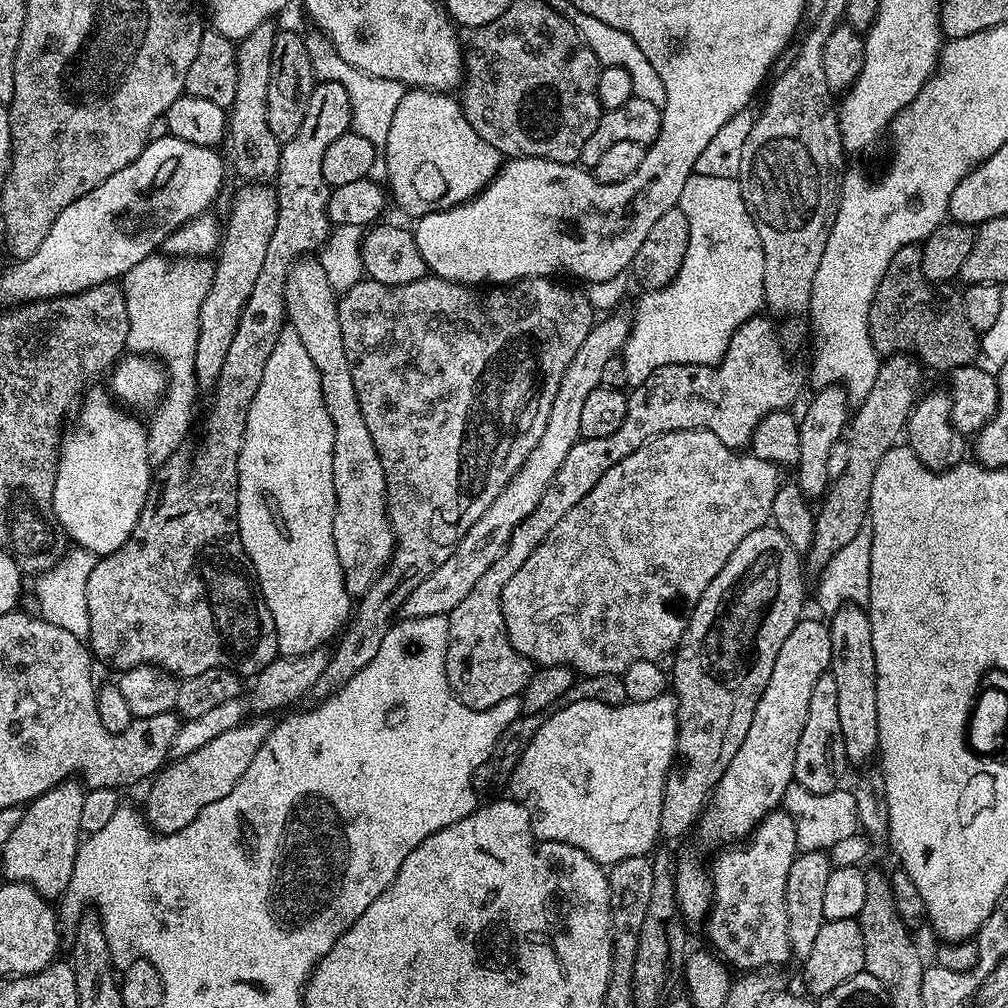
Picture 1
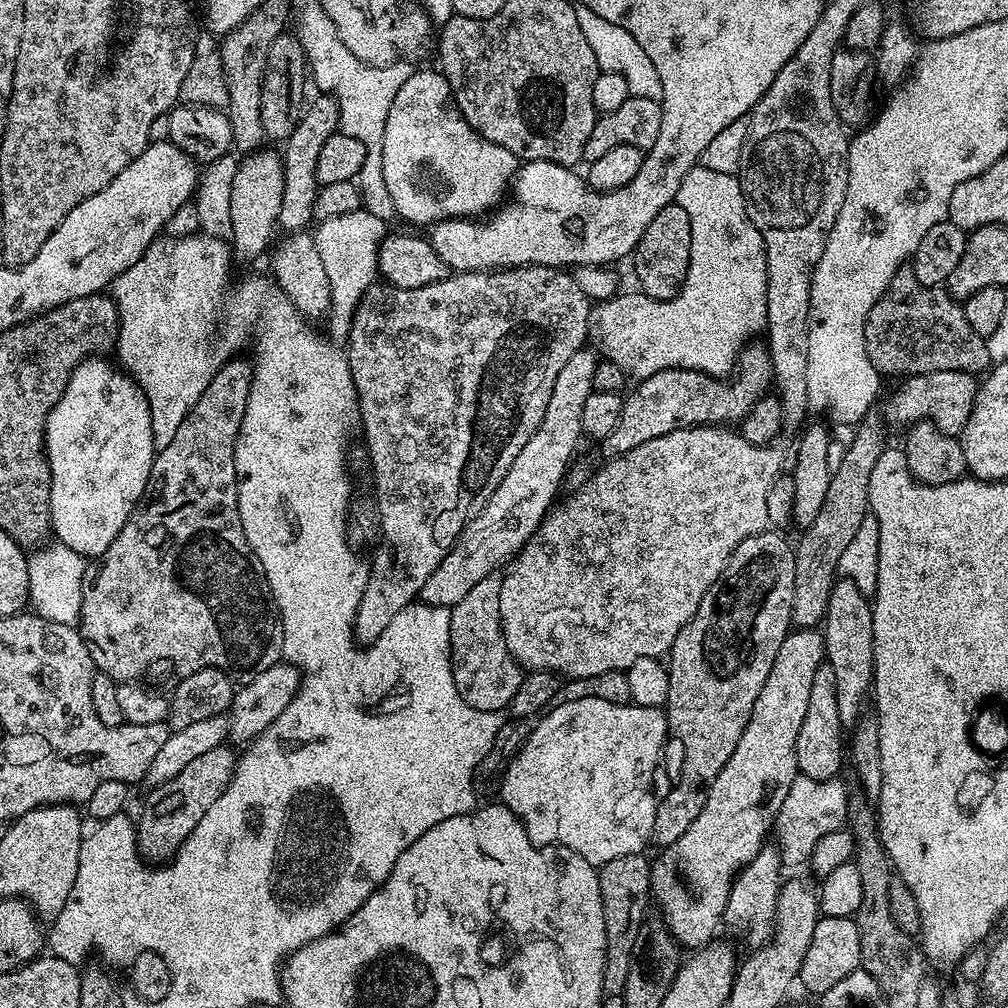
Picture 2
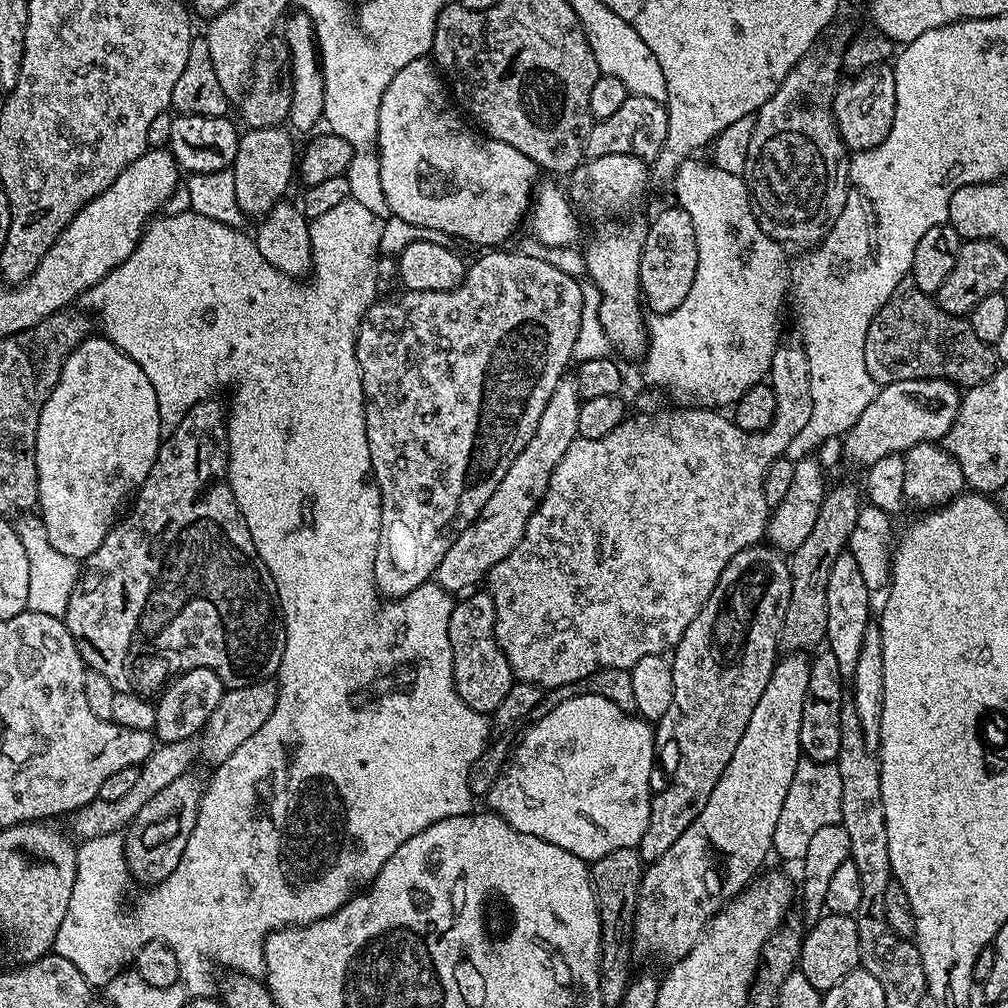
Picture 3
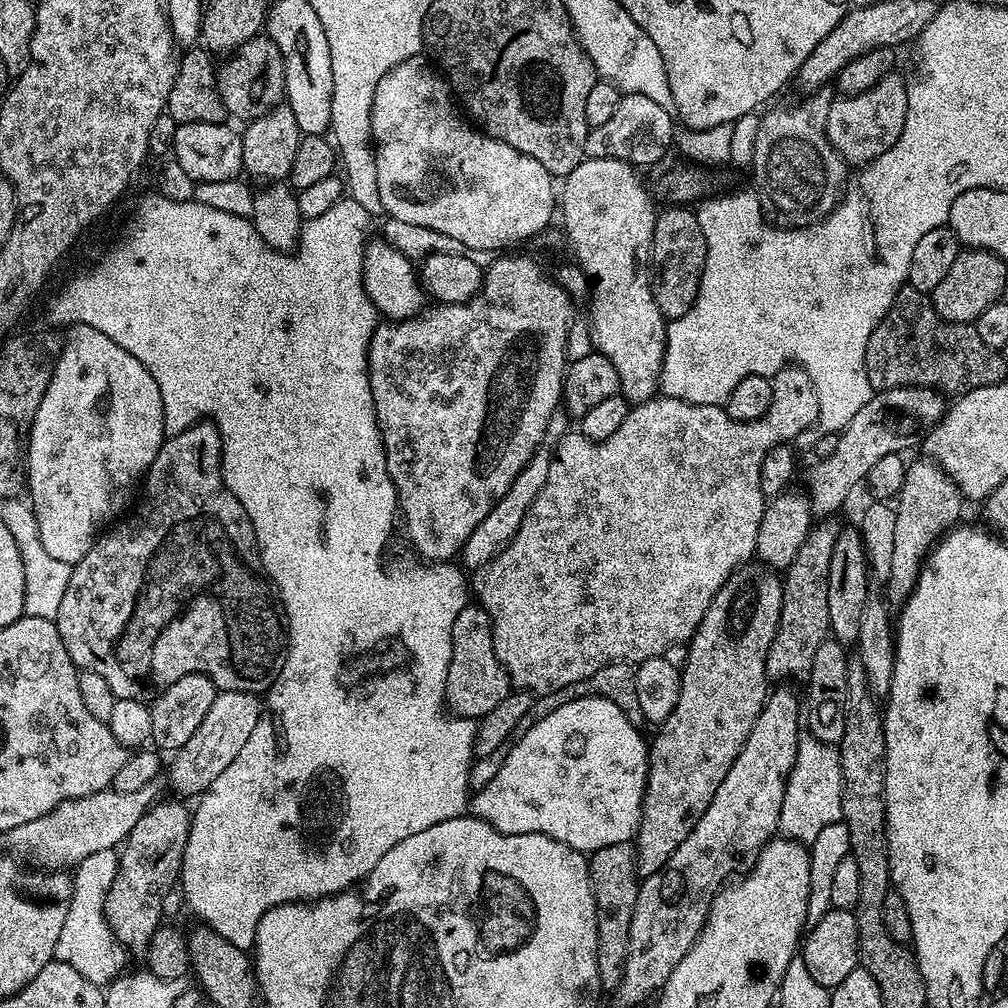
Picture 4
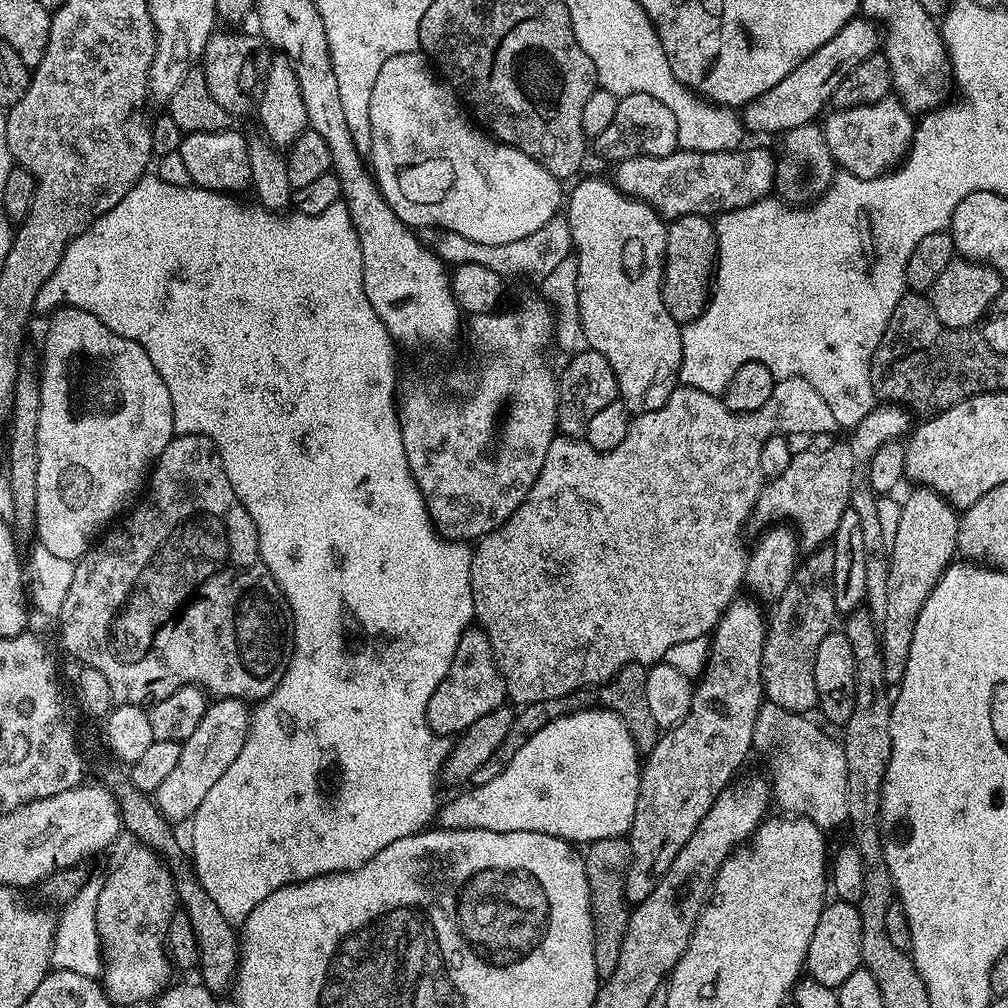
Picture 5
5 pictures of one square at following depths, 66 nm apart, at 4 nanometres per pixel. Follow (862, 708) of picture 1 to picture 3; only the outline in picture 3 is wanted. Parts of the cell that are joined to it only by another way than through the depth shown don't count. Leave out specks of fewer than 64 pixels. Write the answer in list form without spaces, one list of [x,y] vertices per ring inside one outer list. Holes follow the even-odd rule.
[[[847,550],[838,554],[830,568],[830,582],[826,582],[826,648],[834,654],[838,670],[845,678],[852,678],[855,674],[866,628],[874,616],[874,608],[872,612],[868,599],[870,593],[862,578],[862,570],[858,570],[858,562],[854,562]]]

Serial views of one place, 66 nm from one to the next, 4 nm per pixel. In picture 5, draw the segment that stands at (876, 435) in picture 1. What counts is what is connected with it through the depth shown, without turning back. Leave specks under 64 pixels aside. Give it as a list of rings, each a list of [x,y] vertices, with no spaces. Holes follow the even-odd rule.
[[[831,546],[811,549],[808,556],[799,561],[796,572],[790,578],[790,586],[775,601],[773,612],[766,624],[764,649],[762,650],[762,682],[764,694],[769,704],[776,704],[788,712],[808,714],[817,707],[816,687],[814,686],[814,654],[818,654],[818,646],[828,632],[833,631],[832,624],[838,619],[834,606],[834,550]]]

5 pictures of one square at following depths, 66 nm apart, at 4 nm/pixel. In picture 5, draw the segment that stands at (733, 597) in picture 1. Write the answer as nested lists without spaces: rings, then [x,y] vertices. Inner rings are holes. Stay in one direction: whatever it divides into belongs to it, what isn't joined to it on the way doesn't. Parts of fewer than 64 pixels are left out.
[[[737,598],[733,600],[728,605],[727,610],[720,615],[720,621],[716,623],[715,628],[710,633],[708,665],[705,666],[703,672],[699,673],[698,679],[695,681],[692,689],[692,701],[688,707],[688,712],[673,728],[667,729],[657,739],[656,745],[643,757],[642,767],[640,769],[640,785],[638,786],[638,806],[634,806],[633,822],[626,835],[628,845],[630,846],[630,866],[626,870],[624,896],[629,902],[639,902],[650,896],[651,891],[654,890],[654,886],[658,886],[662,874],[666,874],[666,870],[670,870],[670,862],[674,862],[678,850],[682,850],[682,846],[686,846],[686,842],[690,842],[690,834],[694,834],[698,822],[702,822],[702,818],[706,818],[706,814],[710,810],[710,806],[714,806],[718,794],[722,794],[722,790],[733,783],[734,777],[741,771],[739,768],[743,766],[744,759],[748,756],[748,751],[753,751],[752,734],[754,732],[755,719],[757,718],[757,714],[759,714],[760,705],[765,703],[766,700],[764,683],[762,682],[762,650],[764,649],[764,637],[766,635],[766,612],[760,609],[763,607],[755,599],[747,599]]]

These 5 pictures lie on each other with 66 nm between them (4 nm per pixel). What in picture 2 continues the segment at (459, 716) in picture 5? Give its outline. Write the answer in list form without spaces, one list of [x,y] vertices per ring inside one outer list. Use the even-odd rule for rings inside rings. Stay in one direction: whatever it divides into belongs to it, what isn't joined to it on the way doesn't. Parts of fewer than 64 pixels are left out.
[[[491,572],[478,586],[472,587],[466,598],[450,609],[450,650],[452,651],[452,673],[458,694],[474,710],[504,712],[511,705],[525,673],[510,654],[500,621],[500,595],[503,575]]]

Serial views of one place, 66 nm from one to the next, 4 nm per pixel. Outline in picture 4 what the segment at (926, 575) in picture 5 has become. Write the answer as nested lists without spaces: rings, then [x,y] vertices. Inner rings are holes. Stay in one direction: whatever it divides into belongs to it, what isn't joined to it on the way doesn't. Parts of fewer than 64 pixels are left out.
[[[927,458],[919,459],[905,467],[904,482],[894,500],[894,555],[890,558],[890,570],[886,573],[886,596],[896,606],[903,605],[906,597],[911,594],[934,541],[943,537],[961,519],[959,516],[963,514],[966,505],[966,498],[958,486],[936,463]]]

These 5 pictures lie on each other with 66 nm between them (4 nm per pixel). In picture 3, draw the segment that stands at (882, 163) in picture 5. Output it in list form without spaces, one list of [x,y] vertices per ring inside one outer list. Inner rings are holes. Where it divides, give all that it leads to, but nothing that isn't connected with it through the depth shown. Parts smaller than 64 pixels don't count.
[[[885,62],[849,75],[847,79],[837,83],[832,113],[844,147],[852,152],[861,152],[880,144],[882,138],[886,138],[886,134],[890,132],[890,126],[894,122],[896,101],[894,70],[891,63]]]

